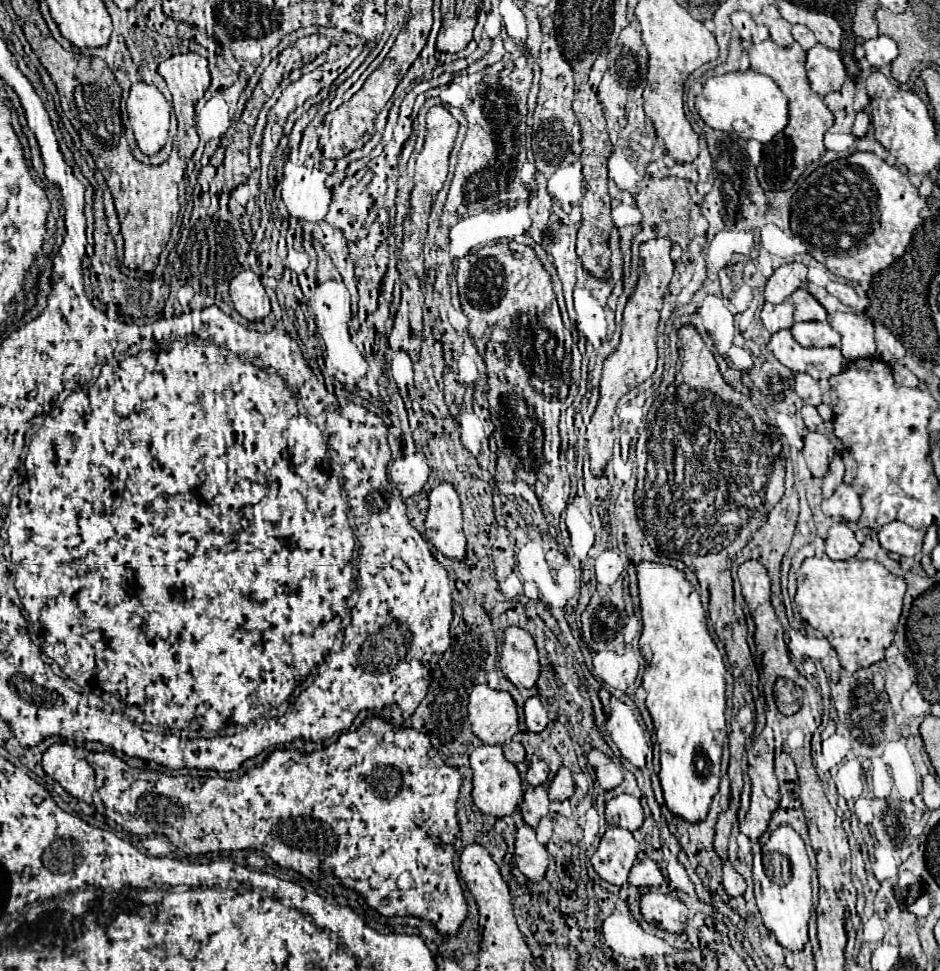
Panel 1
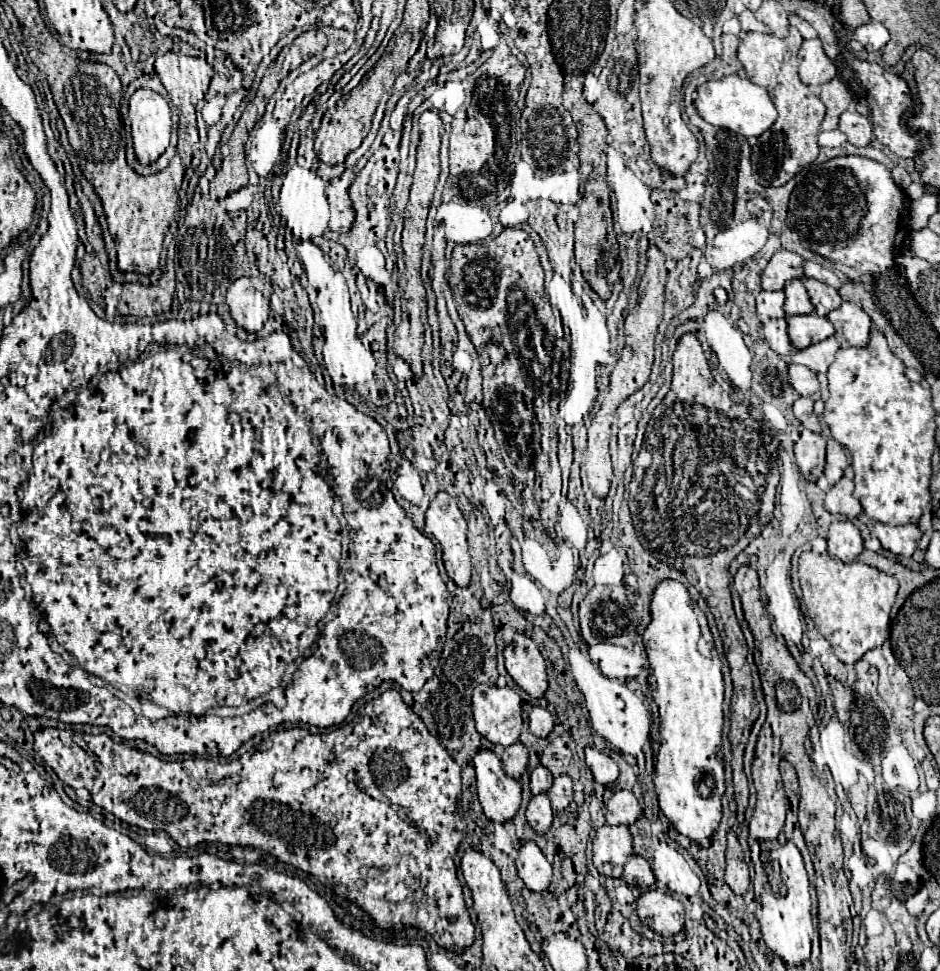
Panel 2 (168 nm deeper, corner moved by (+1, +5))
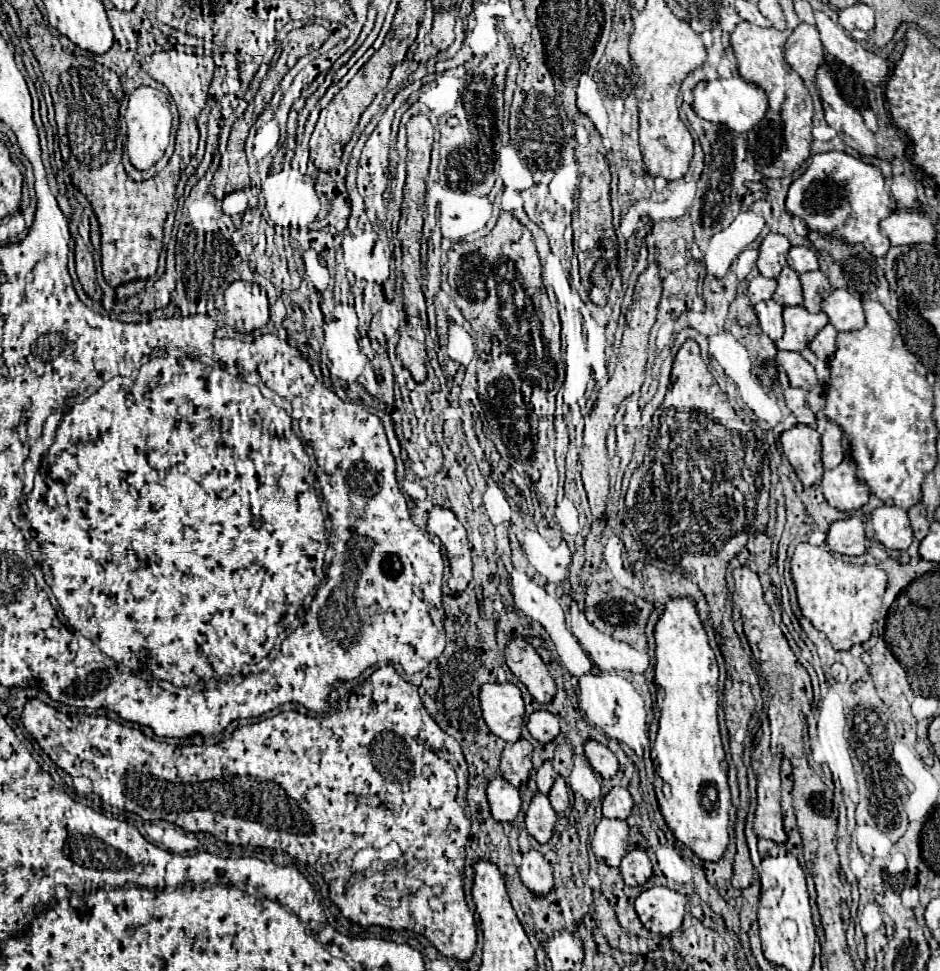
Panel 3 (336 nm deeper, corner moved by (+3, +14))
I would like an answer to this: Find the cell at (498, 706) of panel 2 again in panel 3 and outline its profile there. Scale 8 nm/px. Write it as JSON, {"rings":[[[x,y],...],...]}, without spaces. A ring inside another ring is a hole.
{"rings":[[[484,683],[480,687],[480,709],[494,735],[510,743],[520,739],[524,701],[514,683]]]}

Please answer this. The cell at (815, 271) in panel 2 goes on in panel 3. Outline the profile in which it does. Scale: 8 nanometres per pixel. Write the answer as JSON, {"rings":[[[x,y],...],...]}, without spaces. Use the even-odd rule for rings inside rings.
{"rings":[[[792,247],[790,253],[788,253],[788,265],[800,275],[820,269],[816,253],[812,249],[808,249],[808,247]]]}

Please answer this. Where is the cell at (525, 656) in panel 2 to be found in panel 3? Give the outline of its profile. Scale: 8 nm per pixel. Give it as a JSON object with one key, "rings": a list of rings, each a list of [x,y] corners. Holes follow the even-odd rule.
{"rings":[[[522,637],[510,639],[504,657],[508,669],[526,685],[526,689],[538,703],[546,703],[554,697],[556,683],[530,643],[526,643]]]}

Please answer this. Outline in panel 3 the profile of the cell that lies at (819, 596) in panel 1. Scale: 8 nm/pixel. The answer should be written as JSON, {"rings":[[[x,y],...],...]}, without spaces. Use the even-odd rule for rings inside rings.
{"rings":[[[800,543],[792,555],[792,579],[796,585],[798,605],[800,605],[802,615],[830,639],[834,649],[846,651],[852,645],[864,643],[870,639],[874,617],[882,605],[882,595],[888,583],[888,575],[878,565],[852,565],[852,563],[842,561],[840,555],[828,551],[826,547],[814,547],[810,543]]]}

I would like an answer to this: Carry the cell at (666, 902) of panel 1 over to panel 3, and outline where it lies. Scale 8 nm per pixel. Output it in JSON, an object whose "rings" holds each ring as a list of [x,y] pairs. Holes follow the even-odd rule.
{"rings":[[[650,887],[636,897],[634,907],[646,929],[670,935],[682,925],[686,899],[668,887]]]}

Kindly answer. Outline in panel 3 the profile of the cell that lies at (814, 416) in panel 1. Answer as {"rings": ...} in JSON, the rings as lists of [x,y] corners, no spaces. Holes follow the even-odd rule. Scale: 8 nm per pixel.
{"rings":[[[790,387],[790,389],[784,391],[784,397],[786,397],[786,405],[796,415],[798,423],[804,423],[804,425],[814,425],[816,423],[816,415],[810,411],[810,407],[806,403],[806,391],[804,389]]]}

